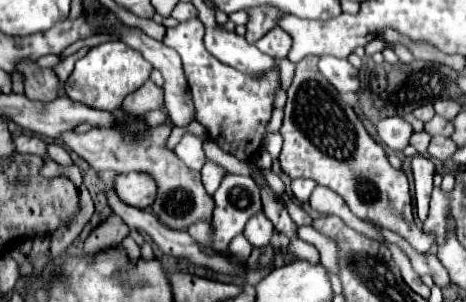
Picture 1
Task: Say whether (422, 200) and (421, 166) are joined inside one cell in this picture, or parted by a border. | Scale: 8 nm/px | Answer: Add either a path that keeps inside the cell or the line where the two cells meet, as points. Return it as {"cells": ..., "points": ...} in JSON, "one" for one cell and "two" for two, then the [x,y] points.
{"cells":"one","points":[[421,182]]}

